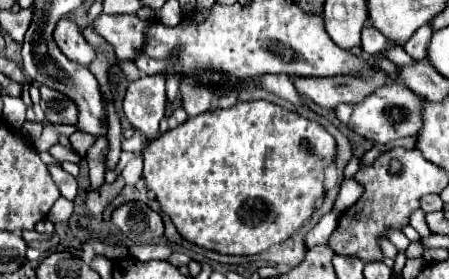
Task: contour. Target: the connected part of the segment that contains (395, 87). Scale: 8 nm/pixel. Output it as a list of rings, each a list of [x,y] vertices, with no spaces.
[[[394,81],[392,85],[378,87],[360,103],[340,103],[334,107],[336,117],[340,123],[350,127],[354,133],[358,133],[364,139],[370,139],[374,143],[390,143],[400,137],[412,137],[420,129],[422,121],[422,99],[414,95],[402,81]]]

